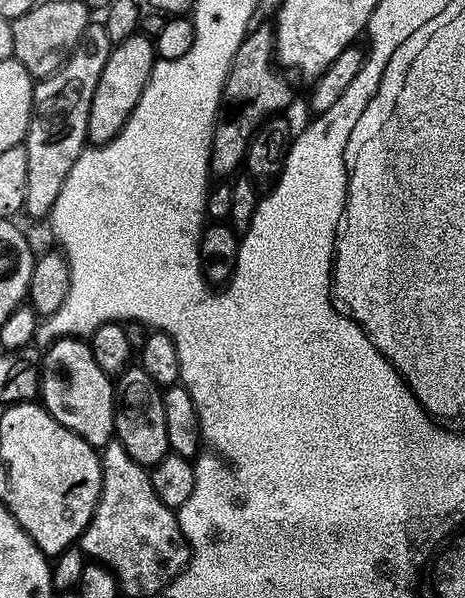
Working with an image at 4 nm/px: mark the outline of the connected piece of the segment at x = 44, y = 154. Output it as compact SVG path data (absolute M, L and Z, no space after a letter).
M89 22L86 30L82 30L82 38L78 38L78 46L69 60L54 75L33 87L32 117L23 142L28 159L25 213L44 217L51 213L58 190L62 190L62 182L66 182L66 174L70 174L70 166L74 166L74 162L78 162L78 154L84 152L88 144L90 98L94 98L94 86L98 86L98 78L113 47L103 23Z

